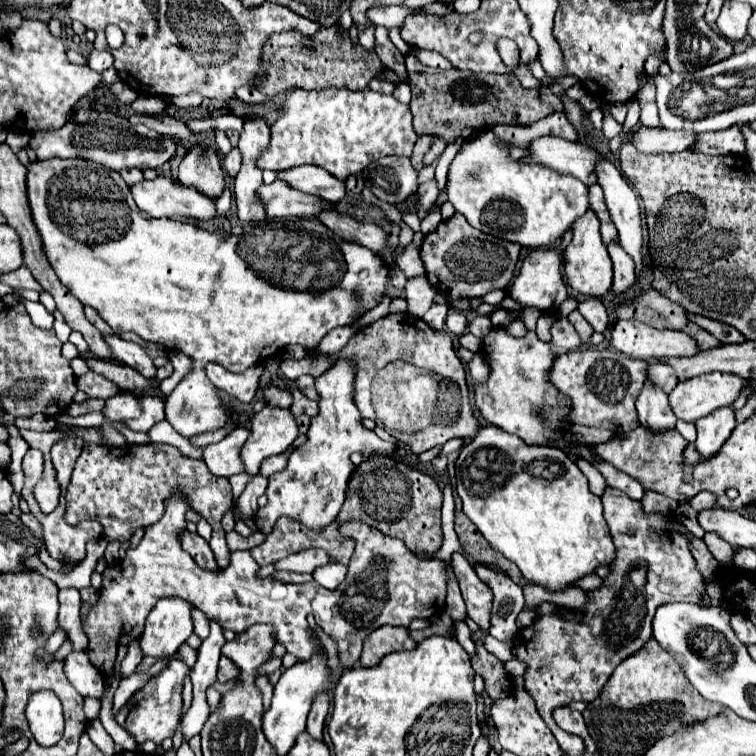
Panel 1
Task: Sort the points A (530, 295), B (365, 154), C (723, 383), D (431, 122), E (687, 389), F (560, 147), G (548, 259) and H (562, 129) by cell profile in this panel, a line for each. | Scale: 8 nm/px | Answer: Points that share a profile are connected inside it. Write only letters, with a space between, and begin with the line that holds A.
A G
B
C E
D
F
H

